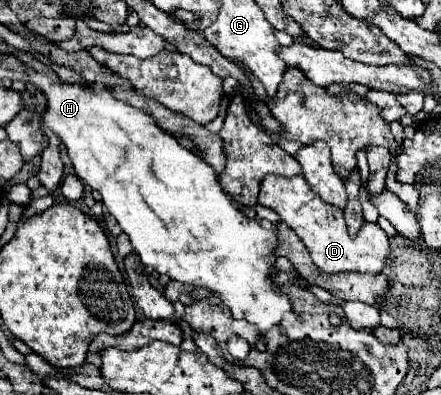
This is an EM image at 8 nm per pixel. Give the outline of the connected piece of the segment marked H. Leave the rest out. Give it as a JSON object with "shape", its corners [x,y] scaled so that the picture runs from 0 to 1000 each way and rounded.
{"shape":[[[52,167],[48,182],[57,182],[57,187],[70,197],[70,208],[79,208],[84,218],[93,218],[93,228],[98,228],[98,238],[102,238],[102,248],[107,248],[107,278],[98,284],[98,314],[102,314],[107,324],[116,324],[116,329],[138,349],[138,359],[152,370],[152,385],[156,385],[156,400],[161,400],[161,410],[166,410],[166,420],[170,420],[175,451],[188,456],[202,476],[211,476],[211,481],[220,481],[220,486],[229,491],[229,506],[234,506],[243,537],[261,547],[261,557],[265,557],[265,567],[274,572],[274,582],[293,597],[302,633],[315,643],[320,663],[324,663],[338,684],[351,684],[351,689],[361,689],[361,694],[379,694],[388,709],[401,709],[401,714],[415,714],[415,719],[433,719],[433,724],[447,724],[447,729],[469,729],[469,734],[478,734],[488,749],[501,754],[501,765],[506,765],[510,775],[519,775],[524,800],[528,800],[533,810],[560,810],[565,820],[583,825],[583,835],[587,835],[592,846],[601,846],[615,825],[633,820],[633,815],[646,805],[646,795],[664,785],[664,770],[660,770],[660,759],[651,754],[651,744],[633,739],[633,734],[628,734],[628,719],[619,714],[619,694],[628,689],[628,678],[624,678],[624,658],[628,658],[624,628],[633,623],[633,618],[628,618],[628,613],[633,613],[628,572],[624,572],[619,562],[605,562],[605,557],[574,557],[574,552],[565,557],[537,522],[528,522],[528,506],[506,486],[506,476],[501,476],[501,466],[497,466],[492,435],[488,435],[460,400],[451,400],[447,390],[420,380],[420,375],[401,359],[401,349],[397,349],[392,339],[383,339],[383,334],[356,324],[356,314],[351,314],[351,309],[338,299],[338,289],[329,289],[324,278],[297,273],[293,263],[261,253],[261,248],[252,243],[252,228],[238,228],[238,233],[224,233],[224,238],[220,238],[220,233],[211,233],[202,218],[147,213],[147,208],[134,208],[134,203],[120,208],[116,197],[107,197],[107,192],[98,192],[98,187],[88,187],[88,182],[61,172],[61,167]]]}

